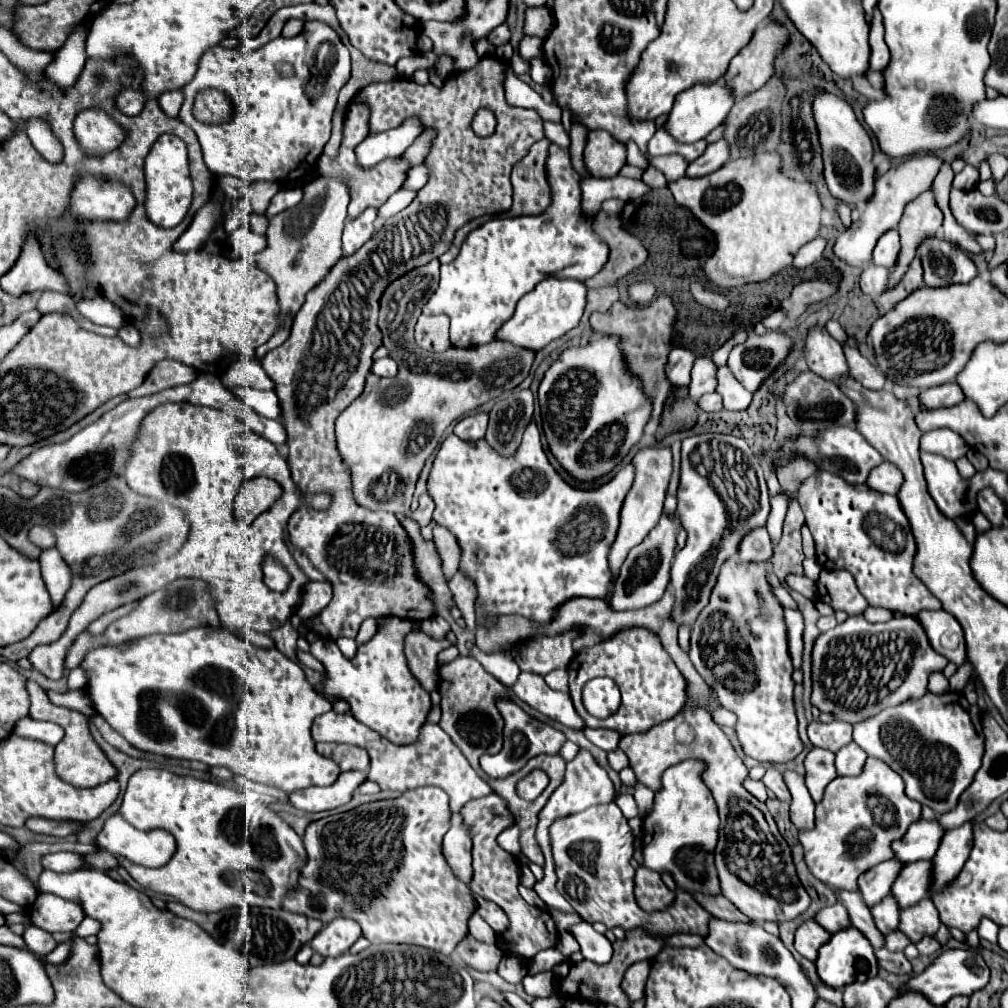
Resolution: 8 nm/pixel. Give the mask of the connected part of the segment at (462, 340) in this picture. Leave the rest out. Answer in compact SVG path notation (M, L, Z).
M556 144L550 146L548 154L548 168L546 168L550 186L552 186L552 206L540 216L520 216L520 218L494 218L482 224L478 230L470 232L462 244L458 258L450 264L440 266L440 282L432 298L424 304L424 314L446 314L450 318L450 342L456 348L470 348L478 344L492 342L492 334L506 322L516 302L536 288L546 276L560 278L576 278L584 282L602 270L608 260L608 246L594 234L592 220L580 216L580 176L572 170L570 156L566 148L558 148Z

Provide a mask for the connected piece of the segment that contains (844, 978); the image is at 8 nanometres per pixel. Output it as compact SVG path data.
M846 928L846 930L832 934L832 938L820 948L818 960L816 960L816 972L826 986L844 988L852 982L866 982L868 978L878 976L878 962L864 934L856 928Z

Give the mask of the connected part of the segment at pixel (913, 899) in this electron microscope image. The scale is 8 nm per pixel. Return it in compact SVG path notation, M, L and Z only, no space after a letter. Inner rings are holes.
M914 862L900 870L892 886L892 896L896 898L902 910L914 906L916 902L928 896L928 884L932 878L930 874L932 874L932 862Z

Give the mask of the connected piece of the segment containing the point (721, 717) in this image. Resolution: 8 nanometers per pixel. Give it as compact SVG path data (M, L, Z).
M720 707L712 713L712 718L720 727L734 727L737 722L737 717L734 713L728 711L724 707Z

